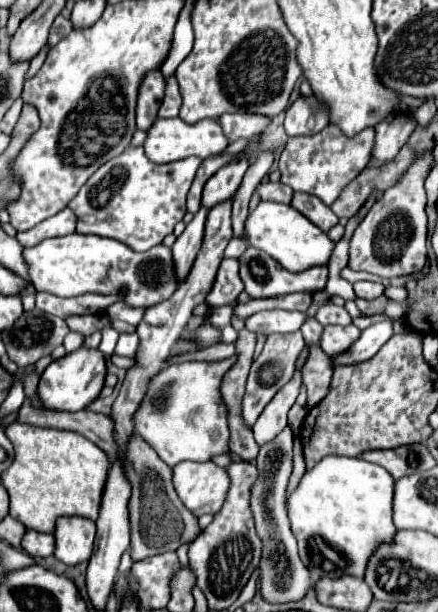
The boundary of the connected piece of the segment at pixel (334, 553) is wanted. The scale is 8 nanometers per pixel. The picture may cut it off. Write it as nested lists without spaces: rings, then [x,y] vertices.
[[[328,455],[312,471],[306,471],[300,485],[288,499],[288,517],[298,541],[300,559],[314,577],[352,575],[364,579],[364,567],[378,543],[392,543],[396,525],[392,523],[394,479],[380,465],[358,457]]]

